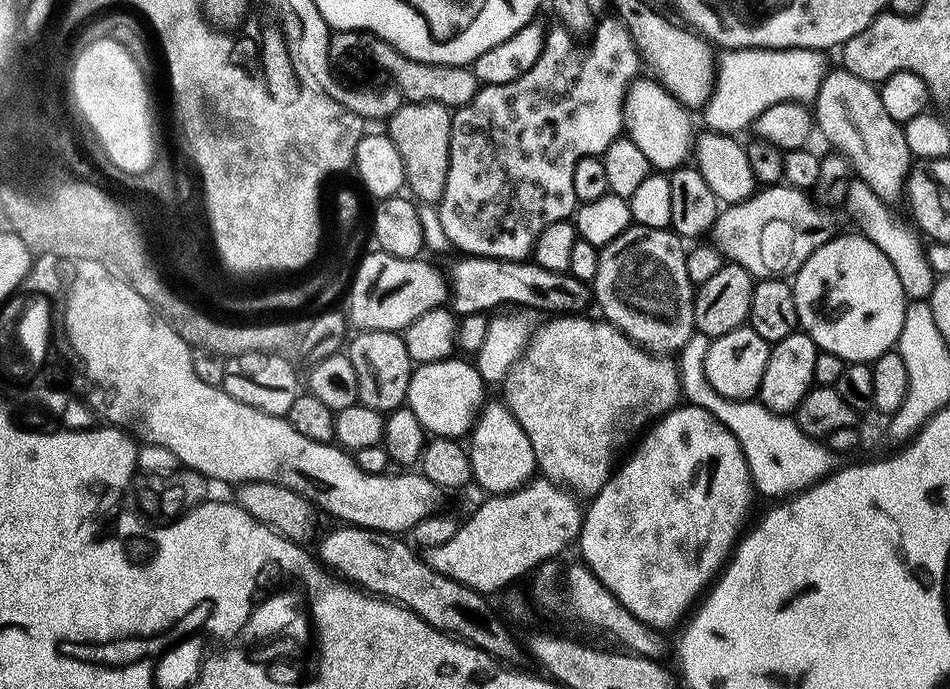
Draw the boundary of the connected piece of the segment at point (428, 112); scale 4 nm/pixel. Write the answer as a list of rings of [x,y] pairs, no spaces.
[[[405,102],[386,121],[386,135],[398,149],[404,167],[404,183],[407,191],[421,205],[435,205],[446,188],[446,174],[450,170],[450,134],[453,109],[438,102]]]

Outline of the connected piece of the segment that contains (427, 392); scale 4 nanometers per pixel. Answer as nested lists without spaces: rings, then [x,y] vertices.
[[[468,358],[456,359],[426,362],[415,365],[412,369],[406,406],[414,410],[414,418],[418,418],[425,433],[433,437],[467,437],[486,400],[484,397],[486,383],[479,376],[475,363]]]

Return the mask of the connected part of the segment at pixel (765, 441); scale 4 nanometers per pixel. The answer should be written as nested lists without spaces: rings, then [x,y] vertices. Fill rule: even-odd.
[[[695,331],[686,342],[686,346],[680,349],[678,353],[680,391],[683,399],[691,407],[706,410],[734,436],[744,455],[746,466],[750,470],[753,489],[759,495],[761,492],[764,496],[776,496],[772,498],[787,498],[796,495],[797,492],[804,492],[811,484],[817,484],[819,480],[823,480],[829,472],[837,467],[837,457],[823,443],[817,442],[813,437],[802,434],[802,430],[798,430],[795,419],[791,415],[772,412],[756,398],[731,400],[722,394],[718,394],[718,390],[714,390],[714,386],[710,386],[710,382],[706,378],[706,370],[704,369],[706,350],[709,343],[709,337]]]

